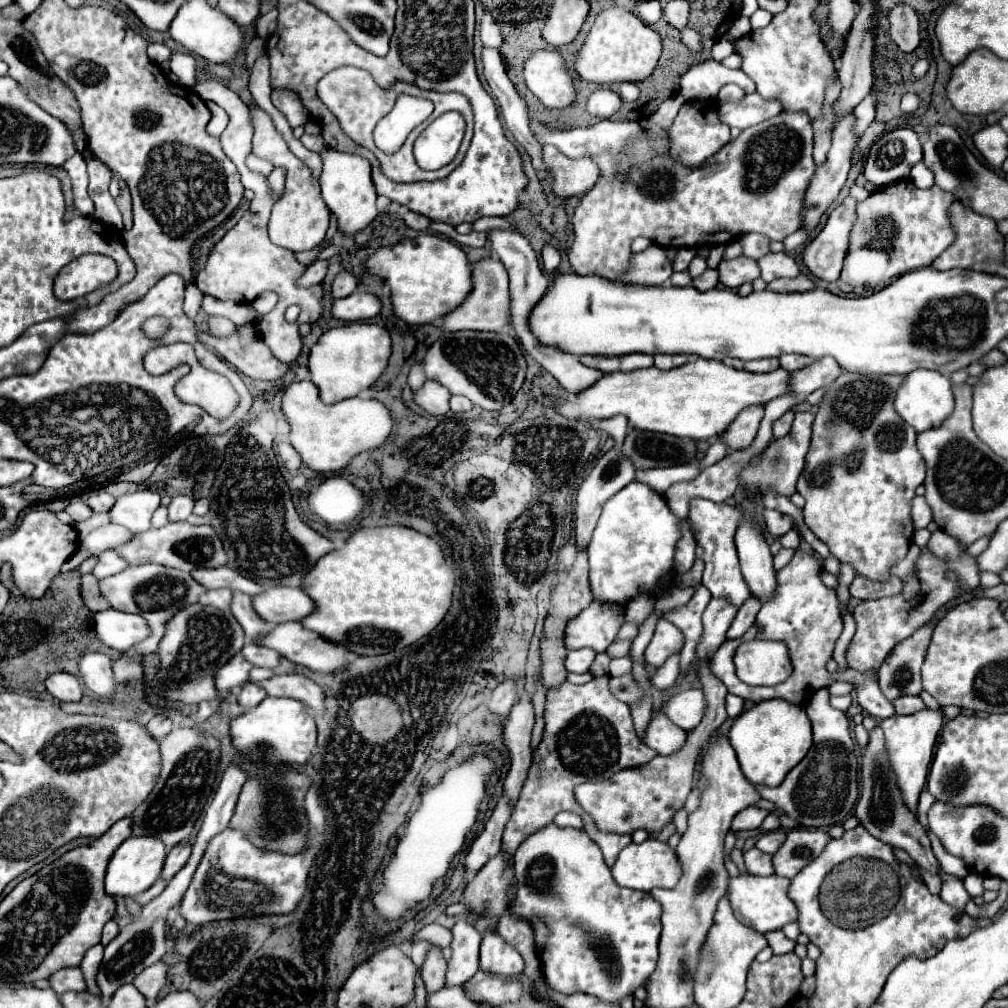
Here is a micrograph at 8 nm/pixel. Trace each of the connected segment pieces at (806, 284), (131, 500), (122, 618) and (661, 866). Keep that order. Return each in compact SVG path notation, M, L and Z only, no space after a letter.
M799 275L793 279L775 279L767 285L767 289L771 291L781 291L781 293L789 293L789 291L811 291L815 287L813 279L807 275Z
M149 489L121 495L109 509L111 523L117 523L131 533L143 533L151 529L151 515L159 507L159 499L159 493Z
M103 609L91 613L91 623L97 639L111 649L127 651L131 645L147 637L147 623L133 613L121 613L117 609Z
M645 839L643 843L631 843L627 845L617 861L615 861L615 867L611 869L613 873L613 879L617 881L617 885L621 887L627 887L627 889L637 889L637 891L651 891L655 887L663 887L663 889L673 889L679 881L679 877L683 875L683 869L681 869L681 863L679 863L679 857L675 853L675 849L671 849L667 843L659 841L659 839Z

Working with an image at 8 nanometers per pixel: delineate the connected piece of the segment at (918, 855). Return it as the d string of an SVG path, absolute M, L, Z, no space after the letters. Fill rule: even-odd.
M879 727L873 729L869 737L867 749L863 749L863 761L861 761L861 775L863 775L863 785L861 785L861 797L855 807L855 815L861 819L861 825L877 839L901 847L909 853L909 857L925 871L937 875L941 865L937 857L931 851L931 843L927 837L927 831L919 825L919 821L907 813L907 807L903 805L899 797L899 789L895 785L895 775L891 773L891 767L887 767L887 757L883 749L883 733L879 733Z

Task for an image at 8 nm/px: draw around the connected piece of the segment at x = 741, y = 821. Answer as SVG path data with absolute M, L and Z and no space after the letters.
M747 807L743 811L739 811L735 817L733 817L733 827L735 831L747 831L747 829L757 829L761 827L763 819L769 815L769 811L765 809L759 809L759 807Z

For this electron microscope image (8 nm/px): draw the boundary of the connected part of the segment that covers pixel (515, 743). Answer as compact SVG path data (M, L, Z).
M523 695L519 703L513 705L509 719L505 721L505 731L503 731L503 741L511 757L511 767L505 777L503 789L505 793L517 801L519 789L527 777L527 769L531 765L531 729L533 729L533 705L531 697Z

